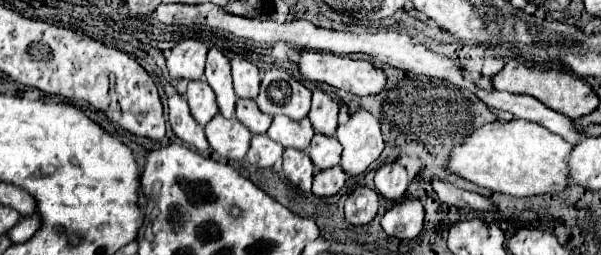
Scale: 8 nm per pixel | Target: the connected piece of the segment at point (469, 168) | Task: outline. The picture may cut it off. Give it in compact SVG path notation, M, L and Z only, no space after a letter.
M492 122L472 132L460 146L454 148L448 160L448 170L482 188L516 198L562 192L570 180L568 156L572 148L572 144L534 122Z

